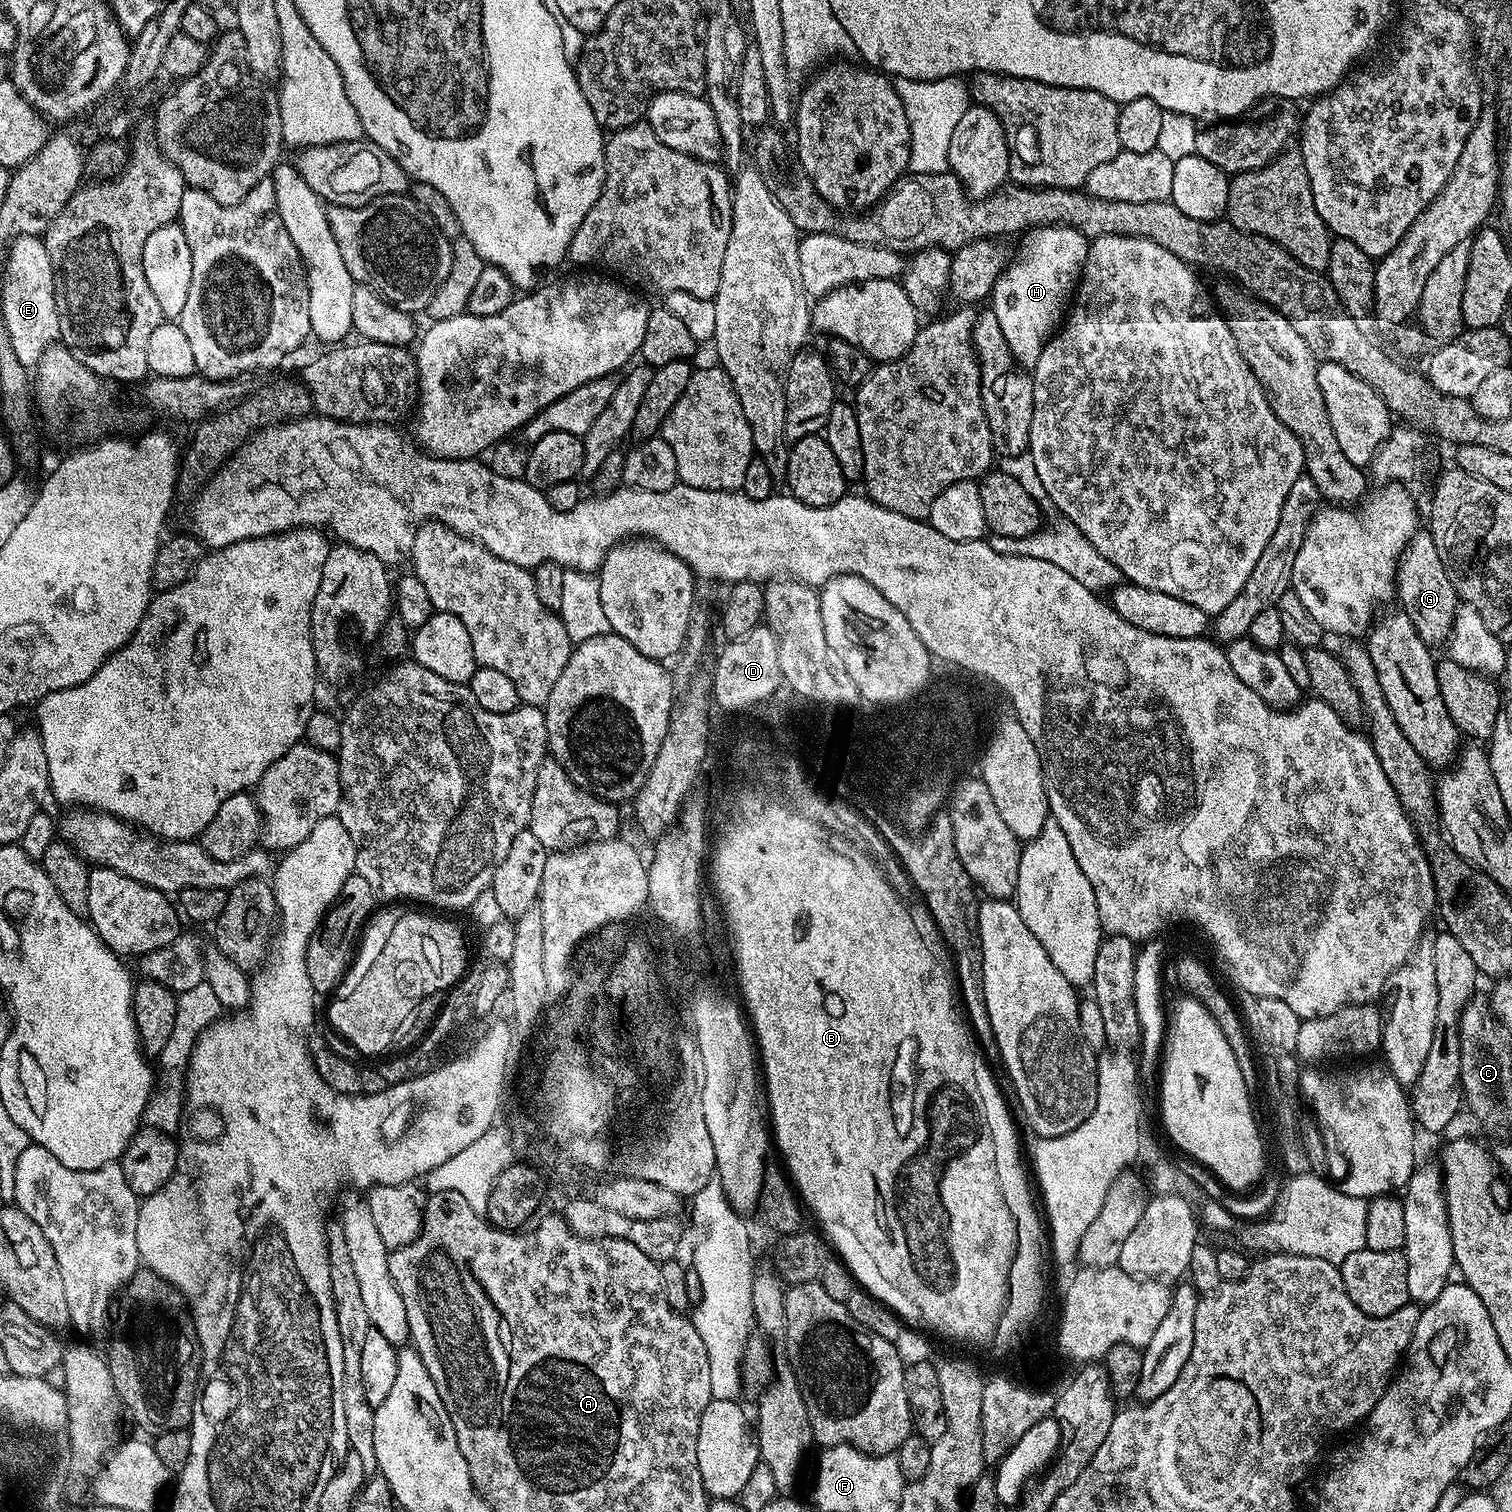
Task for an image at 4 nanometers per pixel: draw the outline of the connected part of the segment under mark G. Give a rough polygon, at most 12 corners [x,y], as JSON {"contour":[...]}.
{"contour":[[1431,532],[1398,565],[1395,593],[1422,642],[1443,645],[1462,601]]}

